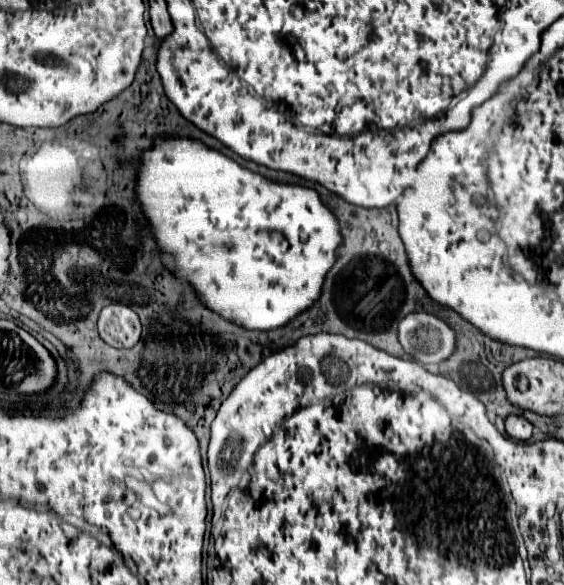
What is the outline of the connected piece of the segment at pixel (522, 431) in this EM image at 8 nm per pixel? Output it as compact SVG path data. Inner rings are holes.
M520 415L506 417L506 431L516 441L528 441L533 434L533 431L530 431L530 423Z

